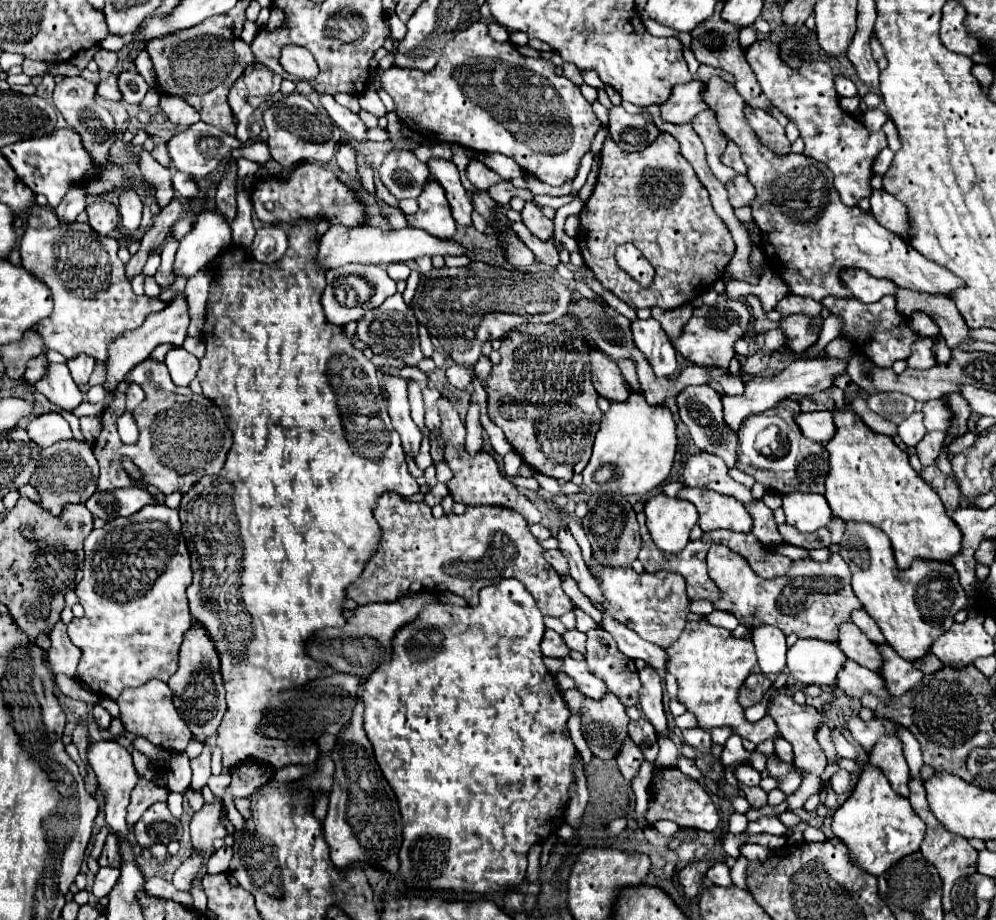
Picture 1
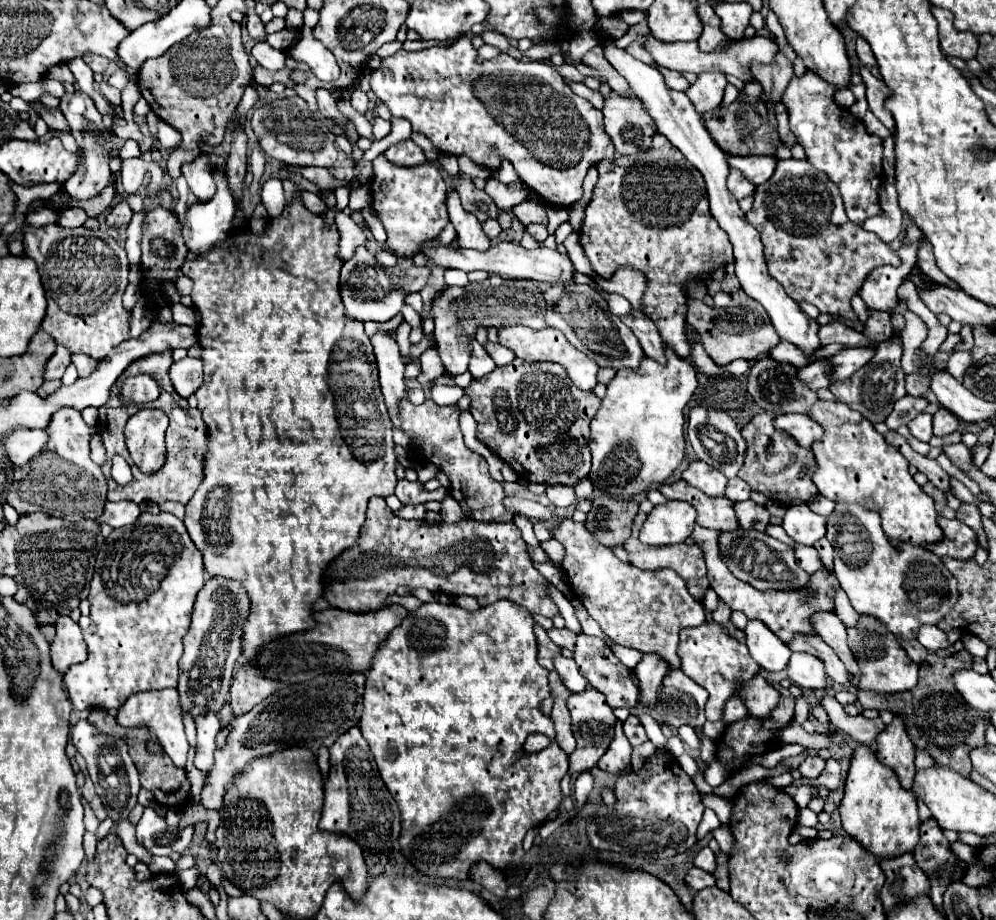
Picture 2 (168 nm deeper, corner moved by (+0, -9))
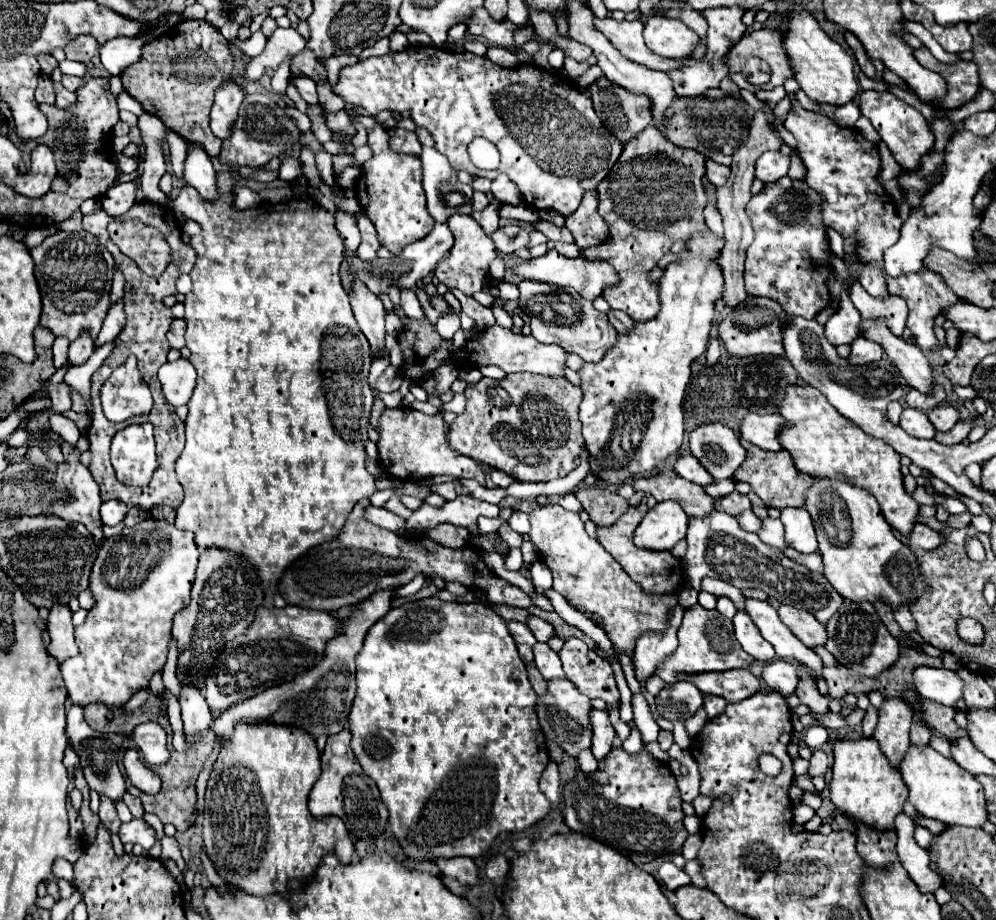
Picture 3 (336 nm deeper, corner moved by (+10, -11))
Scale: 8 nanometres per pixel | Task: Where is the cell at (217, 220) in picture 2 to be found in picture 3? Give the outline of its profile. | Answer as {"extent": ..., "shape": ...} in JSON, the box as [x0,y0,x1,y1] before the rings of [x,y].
{"extent":[184,143,216,201],"shape":[[[188,143],[188,155],[184,161],[184,179],[186,183],[194,185],[196,191],[204,197],[214,201],[216,199],[216,175],[212,167],[210,155],[198,143]]]}

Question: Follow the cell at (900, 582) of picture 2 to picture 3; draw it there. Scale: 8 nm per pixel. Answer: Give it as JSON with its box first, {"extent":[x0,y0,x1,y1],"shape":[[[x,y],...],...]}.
{"extent":[806,477,928,609],"shape":[[[820,477],[806,491],[806,511],[812,515],[818,533],[824,575],[846,599],[856,603],[874,603],[880,599],[896,609],[898,605],[906,605],[904,591],[928,591],[920,579],[914,551],[892,535],[892,527],[880,513],[872,493],[846,481]]]}

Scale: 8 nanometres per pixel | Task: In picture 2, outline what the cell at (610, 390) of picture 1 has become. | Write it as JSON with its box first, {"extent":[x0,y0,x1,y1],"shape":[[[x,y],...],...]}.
{"extent":[498,325,600,391],"shape":[[[512,325],[512,327],[504,327],[502,331],[498,331],[498,337],[500,337],[500,343],[504,347],[508,347],[516,353],[516,357],[522,357],[528,361],[554,361],[554,363],[564,365],[568,375],[572,377],[574,385],[578,385],[584,391],[592,391],[598,385],[600,365],[594,359],[590,359],[586,353],[576,349],[572,343],[568,343],[566,337],[558,329],[534,331],[534,329],[524,327],[524,325]]]}

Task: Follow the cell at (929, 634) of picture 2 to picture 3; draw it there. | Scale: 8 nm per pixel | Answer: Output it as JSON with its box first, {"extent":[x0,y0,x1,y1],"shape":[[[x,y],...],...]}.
{"extent":[894,605,916,633],"shape":[[[900,605],[898,609],[894,609],[894,619],[896,623],[900,625],[900,629],[906,633],[906,631],[916,631],[916,621],[912,617],[912,613],[908,611],[906,605]]]}

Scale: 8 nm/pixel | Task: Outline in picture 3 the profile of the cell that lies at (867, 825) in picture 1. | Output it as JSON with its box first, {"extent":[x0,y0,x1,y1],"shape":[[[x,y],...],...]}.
{"extent":[830,737,908,829],"shape":[[[860,737],[854,741],[836,741],[834,743],[834,765],[830,779],[832,803],[854,817],[856,823],[864,823],[876,829],[894,829],[894,817],[902,813],[908,799],[906,783],[896,767],[890,765],[886,755],[880,751],[878,741],[872,737]]]}

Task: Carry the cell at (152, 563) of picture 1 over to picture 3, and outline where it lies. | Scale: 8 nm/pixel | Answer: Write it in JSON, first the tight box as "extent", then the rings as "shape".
{"extent":[60,521,200,705],"shape":[[[142,521],[130,529],[126,527],[118,537],[104,539],[90,577],[96,605],[88,613],[86,623],[76,627],[76,643],[80,653],[60,665],[68,687],[68,699],[72,703],[88,705],[98,701],[106,705],[122,705],[134,691],[148,687],[150,677],[166,663],[172,617],[188,605],[198,555],[200,551],[194,543],[194,533],[180,531],[168,521]]]}

